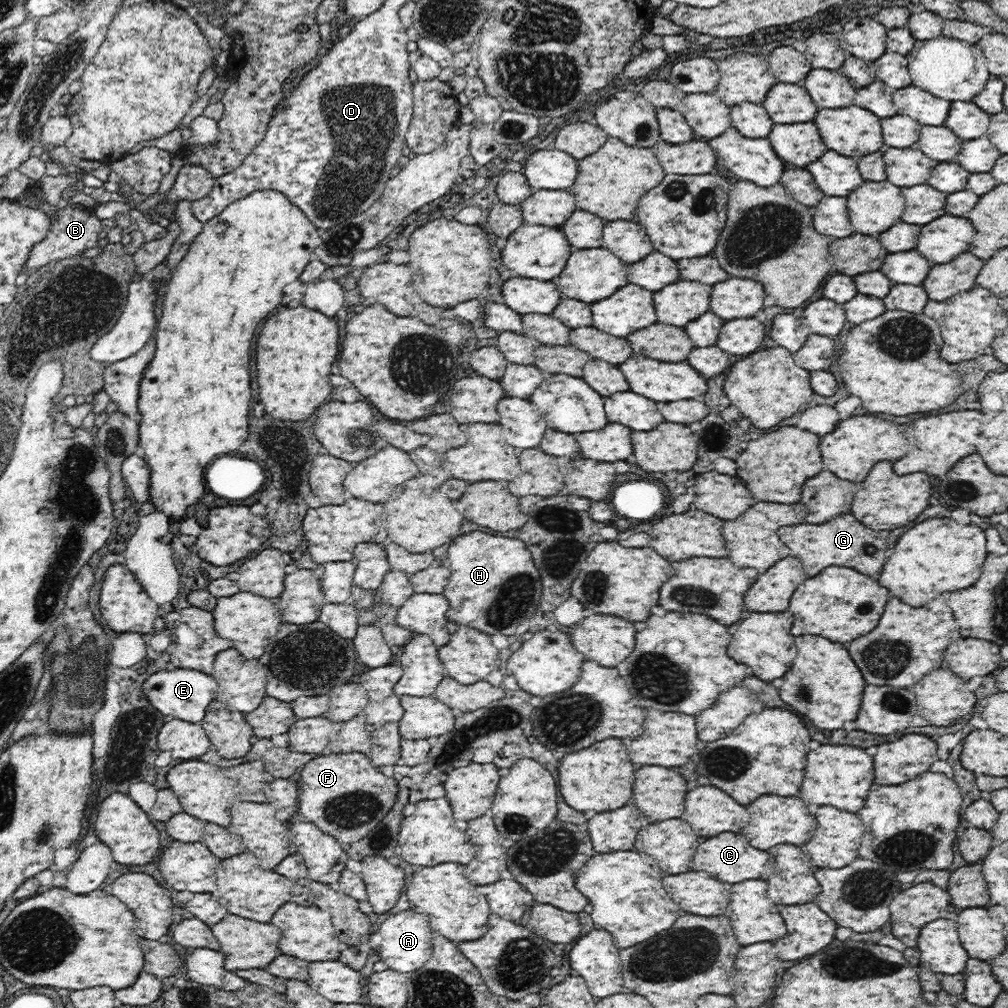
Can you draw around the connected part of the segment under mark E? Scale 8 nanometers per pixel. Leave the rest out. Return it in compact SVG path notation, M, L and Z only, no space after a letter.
M182 668L151 674L141 687L152 706L164 714L162 718L178 718L191 723L201 722L205 717L208 705L212 701L218 700L219 691L218 683L213 675Z

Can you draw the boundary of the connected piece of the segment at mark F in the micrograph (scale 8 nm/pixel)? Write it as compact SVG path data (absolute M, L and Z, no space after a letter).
M331 753L317 755L300 769L300 795L296 812L343 845L351 845L381 823L396 800L397 781L380 773L368 755Z

